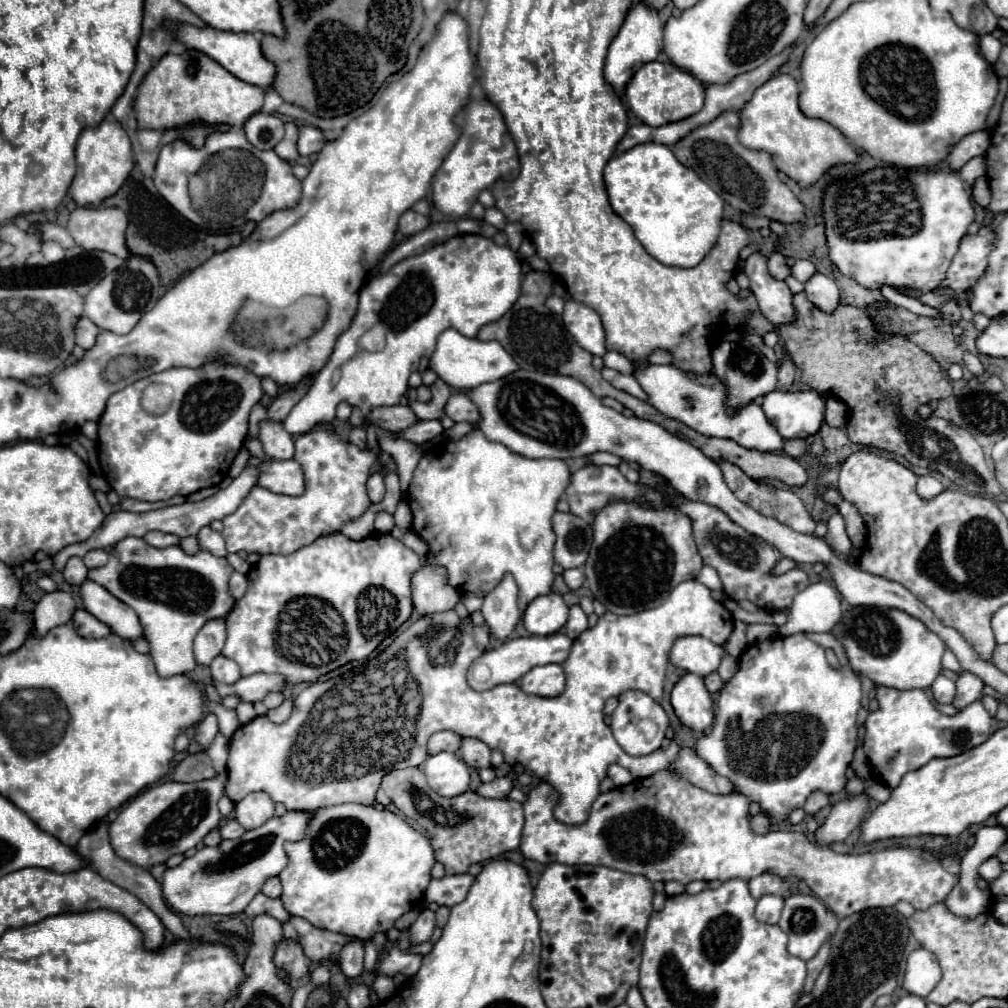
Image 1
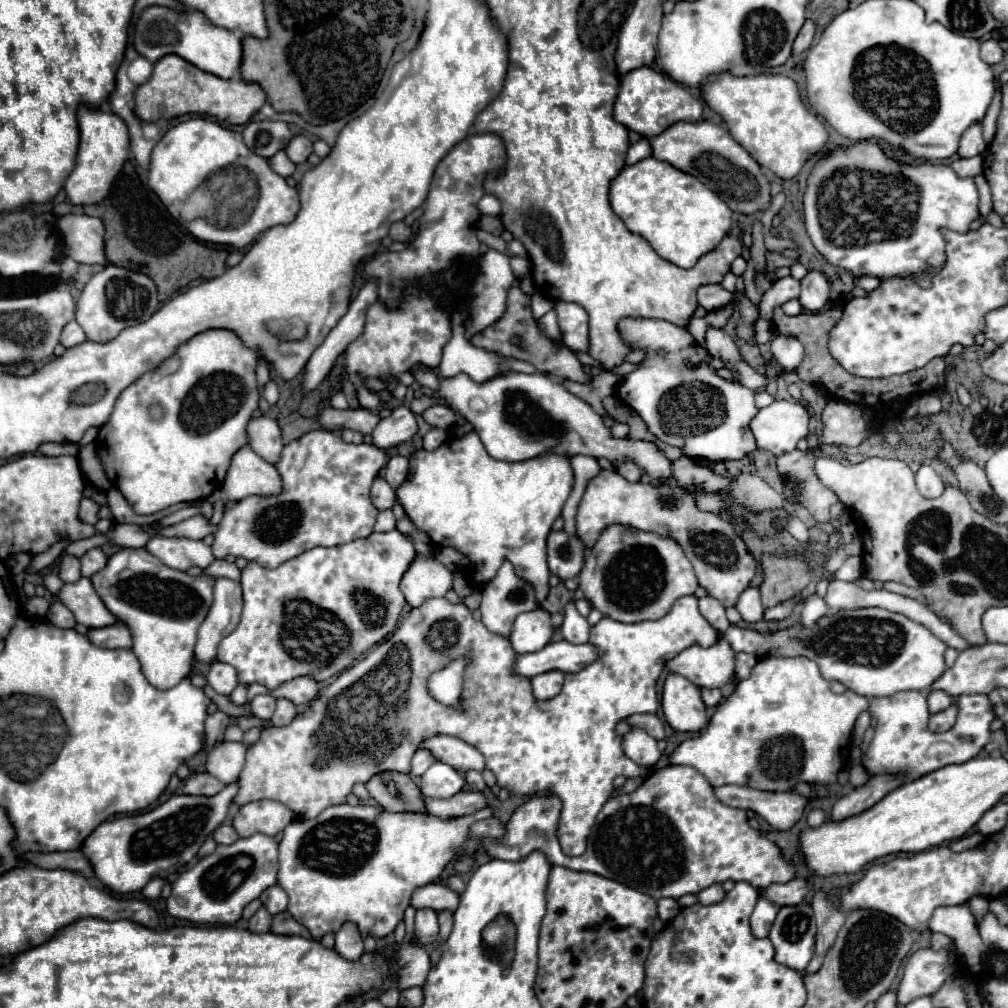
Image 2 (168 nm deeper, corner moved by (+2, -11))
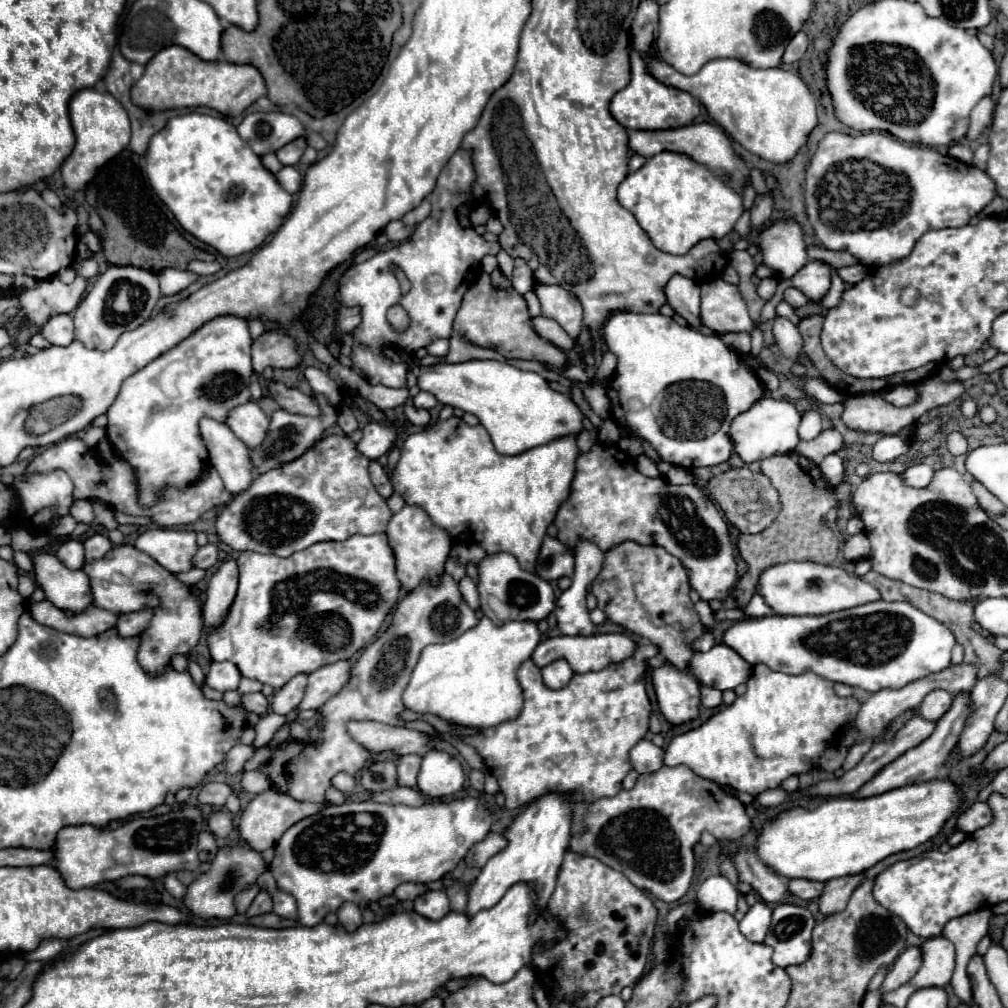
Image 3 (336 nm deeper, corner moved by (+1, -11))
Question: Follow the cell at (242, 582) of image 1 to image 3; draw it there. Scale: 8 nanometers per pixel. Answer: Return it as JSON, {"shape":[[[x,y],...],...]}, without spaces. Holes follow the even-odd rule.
{"shape":[[[228,558],[220,564],[220,568],[212,574],[206,590],[206,604],[202,608],[204,624],[208,630],[218,626],[234,602],[234,594],[238,588],[238,564],[234,558]]]}

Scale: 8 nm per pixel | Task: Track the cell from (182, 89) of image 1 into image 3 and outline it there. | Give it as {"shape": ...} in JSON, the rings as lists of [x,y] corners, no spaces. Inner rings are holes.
{"shape":[[[182,46],[160,50],[148,64],[140,80],[132,86],[132,102],[142,108],[194,108],[208,106],[224,116],[242,114],[252,102],[266,94],[266,84],[258,68],[250,64],[232,64],[226,60],[206,62]]]}

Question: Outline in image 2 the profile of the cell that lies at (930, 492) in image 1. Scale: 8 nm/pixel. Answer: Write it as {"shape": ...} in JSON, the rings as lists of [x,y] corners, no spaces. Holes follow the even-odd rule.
{"shape":[[[921,466],[919,472],[915,474],[915,482],[917,482],[921,496],[925,496],[925,498],[939,498],[945,490],[941,478],[935,474],[935,470],[931,466]]]}

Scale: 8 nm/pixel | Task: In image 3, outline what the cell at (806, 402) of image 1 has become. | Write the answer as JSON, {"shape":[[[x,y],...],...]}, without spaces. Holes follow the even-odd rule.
{"shape":[[[760,398],[750,410],[738,414],[730,424],[730,440],[734,446],[734,452],[746,462],[760,462],[764,458],[786,454],[796,448],[800,442],[798,438],[798,426],[802,416],[788,400],[776,400],[776,398]]]}

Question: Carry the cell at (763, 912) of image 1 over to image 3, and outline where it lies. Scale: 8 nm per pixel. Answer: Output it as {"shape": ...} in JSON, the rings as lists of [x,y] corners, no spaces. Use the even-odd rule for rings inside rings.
{"shape":[[[758,900],[746,912],[746,916],[740,920],[740,932],[750,942],[764,942],[764,936],[766,936],[768,926],[770,926],[770,916],[772,916],[772,908],[766,902]]]}

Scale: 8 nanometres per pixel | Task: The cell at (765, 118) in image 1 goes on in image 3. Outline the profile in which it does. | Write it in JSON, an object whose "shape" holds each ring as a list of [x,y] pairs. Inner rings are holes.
{"shape":[[[650,56],[648,74],[666,86],[686,90],[698,98],[710,118],[720,124],[738,144],[758,154],[768,162],[784,164],[796,156],[806,144],[810,130],[816,126],[816,100],[802,78],[782,68],[752,68],[750,64],[734,58],[710,60],[700,72],[686,76],[674,70],[658,56]]]}

